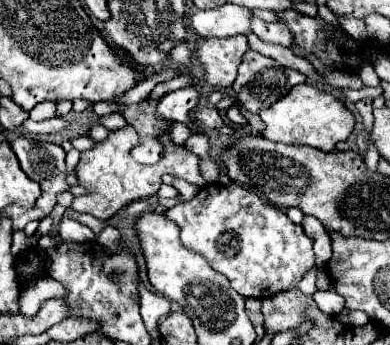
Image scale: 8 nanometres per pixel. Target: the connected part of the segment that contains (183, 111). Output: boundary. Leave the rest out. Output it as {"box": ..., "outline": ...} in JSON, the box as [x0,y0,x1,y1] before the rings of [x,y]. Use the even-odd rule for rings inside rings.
{"box":[155,87,199,133],"outline":[[[183,87],[183,89],[177,89],[177,91],[163,95],[155,113],[157,113],[157,117],[161,117],[165,121],[187,123],[193,129],[193,133],[197,133],[199,129],[191,121],[191,111],[197,107],[197,103],[199,103],[197,89],[195,87]]]}

